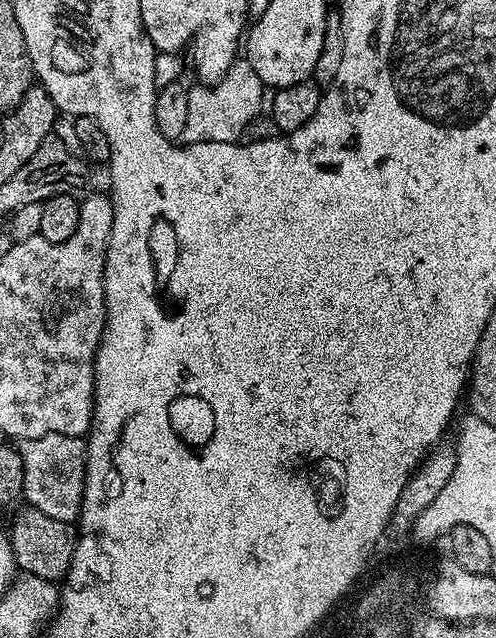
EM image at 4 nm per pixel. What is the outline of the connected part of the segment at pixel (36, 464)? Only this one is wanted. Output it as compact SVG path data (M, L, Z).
M47 433L43 437L22 439L19 450L23 457L23 499L26 504L39 513L47 513L47 517L55 517L55 521L73 525L81 518L81 502L85 488L85 444L86 440L80 435L64 435L63 433Z

